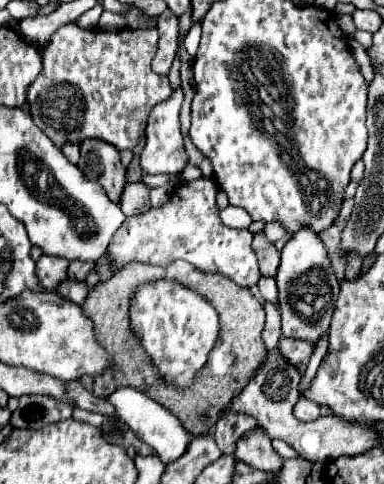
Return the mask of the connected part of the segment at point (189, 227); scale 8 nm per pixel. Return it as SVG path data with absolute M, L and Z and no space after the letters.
M202 177L174 189L162 207L128 217L108 245L108 257L114 261L114 269L120 269L130 261L170 265L172 261L182 259L196 265L200 271L226 275L242 287L256 285L260 271L252 249L252 233L248 229L228 229L220 223L216 193L216 181Z

